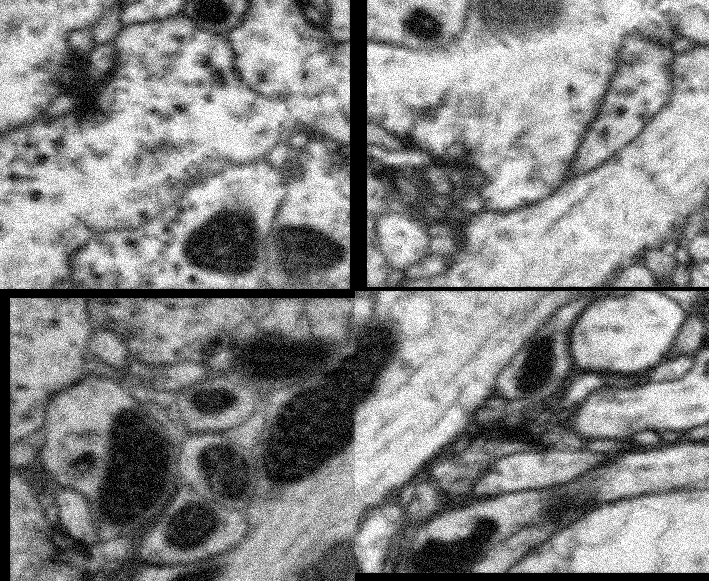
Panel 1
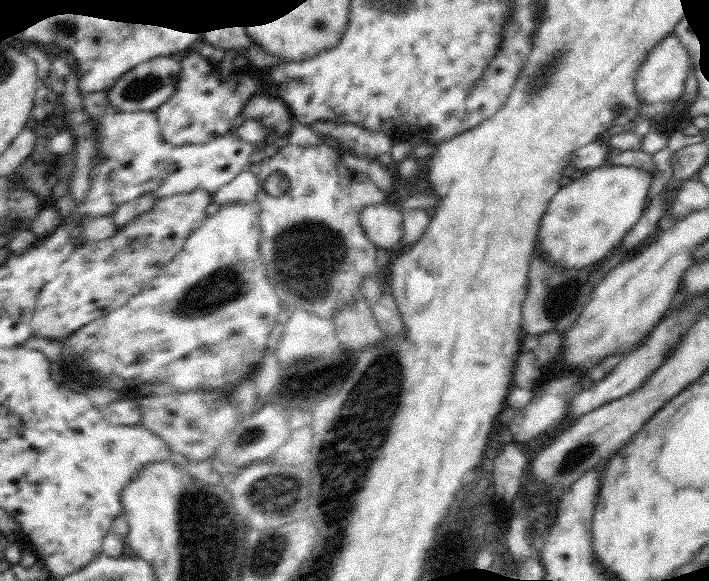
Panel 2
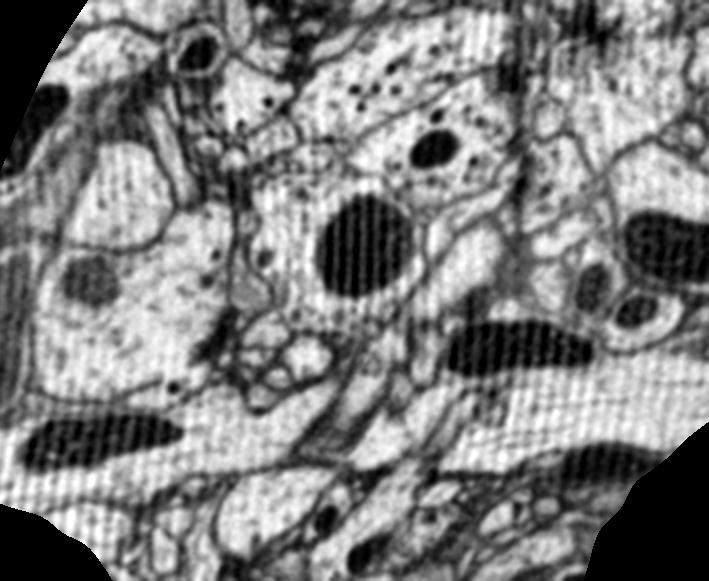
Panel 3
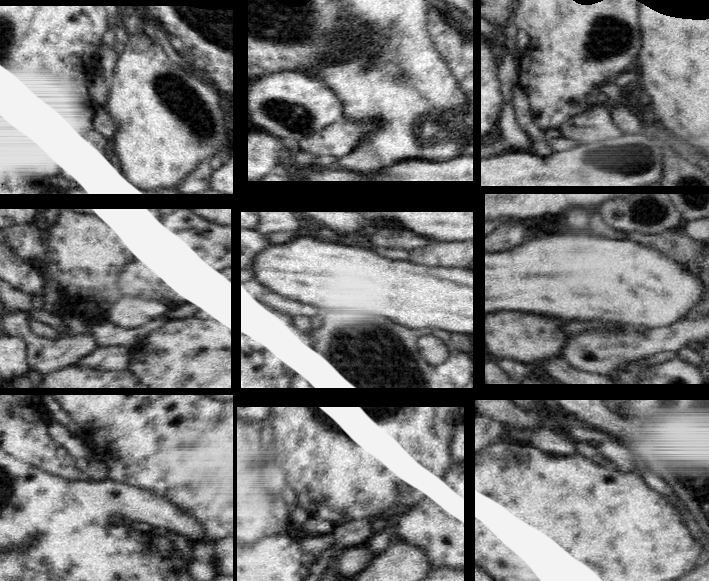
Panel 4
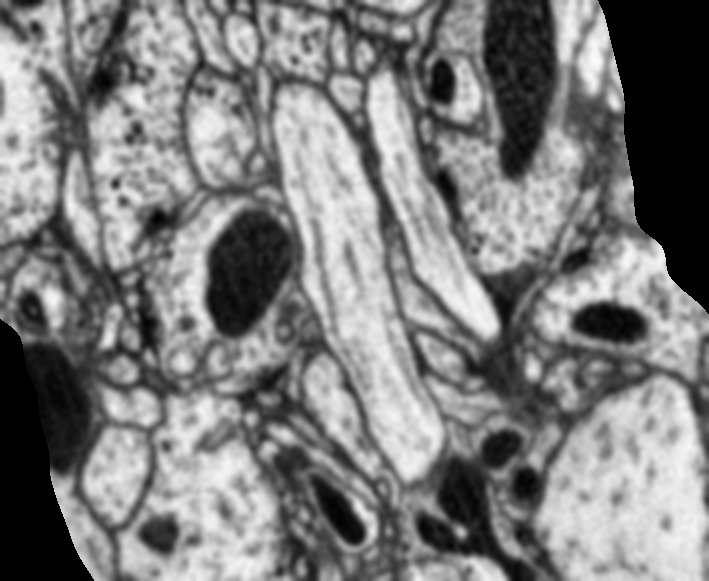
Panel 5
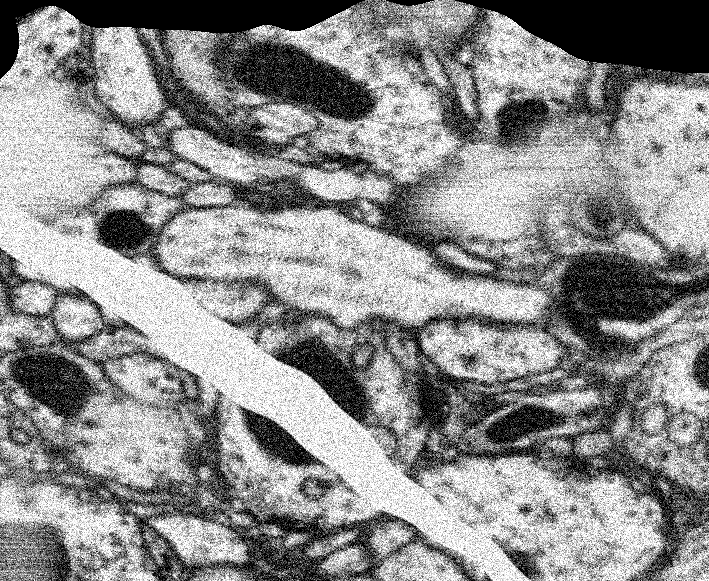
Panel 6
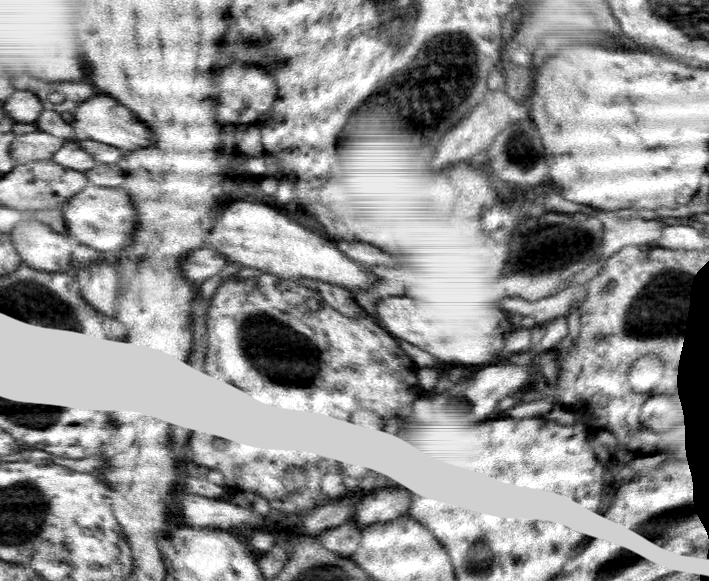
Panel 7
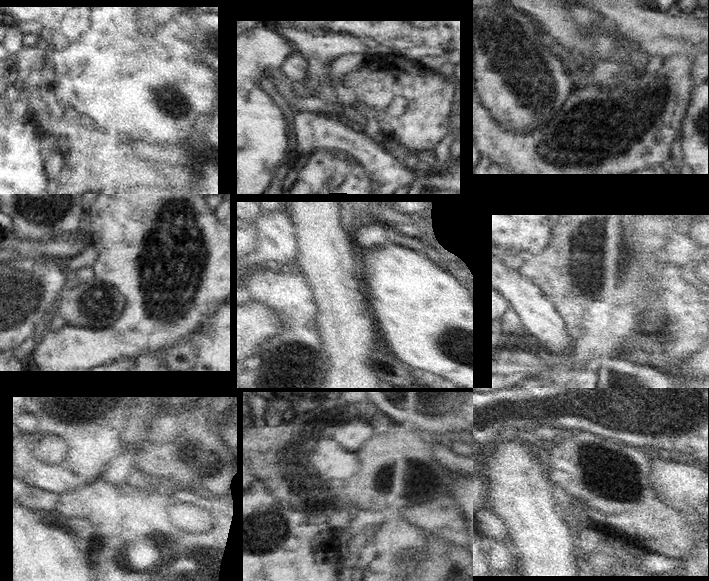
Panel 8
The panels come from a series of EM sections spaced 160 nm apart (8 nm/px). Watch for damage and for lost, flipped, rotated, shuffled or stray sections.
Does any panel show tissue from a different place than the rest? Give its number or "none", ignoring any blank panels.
8

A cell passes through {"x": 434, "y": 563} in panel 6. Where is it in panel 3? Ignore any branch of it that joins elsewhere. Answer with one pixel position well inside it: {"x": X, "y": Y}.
{"x": 124, "y": 204}

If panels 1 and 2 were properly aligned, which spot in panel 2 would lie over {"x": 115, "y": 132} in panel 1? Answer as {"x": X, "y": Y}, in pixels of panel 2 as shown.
{"x": 57, "y": 245}

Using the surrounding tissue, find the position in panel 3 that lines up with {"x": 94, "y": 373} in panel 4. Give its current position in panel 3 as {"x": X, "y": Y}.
{"x": 516, "y": 45}

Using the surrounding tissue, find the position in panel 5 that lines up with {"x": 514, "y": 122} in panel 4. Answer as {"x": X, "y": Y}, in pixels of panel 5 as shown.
{"x": 526, "y": 283}

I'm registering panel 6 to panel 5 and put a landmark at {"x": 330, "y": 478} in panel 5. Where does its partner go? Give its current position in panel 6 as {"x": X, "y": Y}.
{"x": 536, "y": 401}

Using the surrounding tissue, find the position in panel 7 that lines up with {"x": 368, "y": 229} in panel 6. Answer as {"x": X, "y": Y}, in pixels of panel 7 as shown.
{"x": 297, "y": 218}

